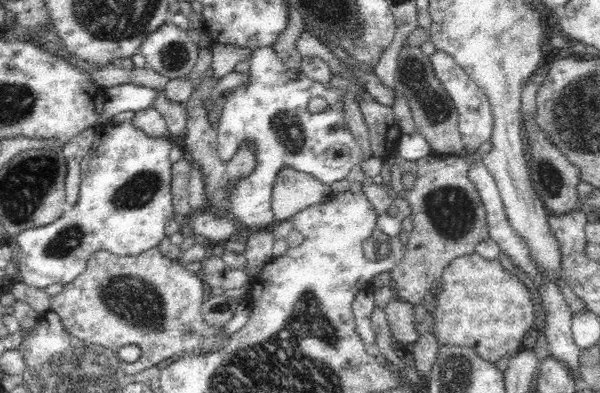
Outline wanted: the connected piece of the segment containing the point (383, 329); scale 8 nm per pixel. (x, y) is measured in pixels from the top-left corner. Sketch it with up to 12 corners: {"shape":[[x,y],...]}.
{"shape":[[375,305],[371,327],[380,355],[405,373],[412,363],[393,350],[385,310]]}

